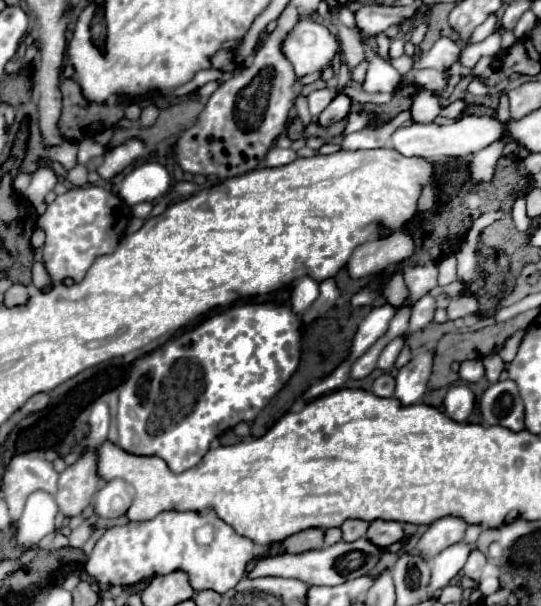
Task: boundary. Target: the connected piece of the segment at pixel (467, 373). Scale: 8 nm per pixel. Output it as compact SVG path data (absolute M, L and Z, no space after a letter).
M474 358L474 360L466 360L460 364L460 380L462 382L478 382L482 376L484 376L484 364L480 358Z

